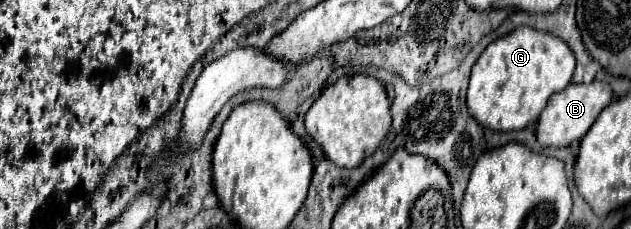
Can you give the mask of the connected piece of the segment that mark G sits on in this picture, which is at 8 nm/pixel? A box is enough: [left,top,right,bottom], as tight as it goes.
[466,25,574,131]

